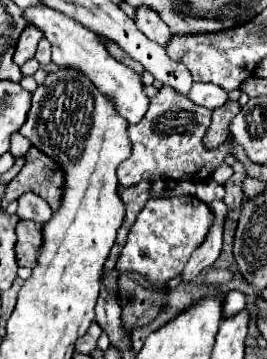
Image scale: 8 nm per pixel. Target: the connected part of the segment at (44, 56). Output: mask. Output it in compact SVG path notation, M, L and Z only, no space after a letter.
M40 39L34 59L38 59L40 65L48 65L48 63L52 63L52 61L50 61L50 47L48 47L48 41L46 41L46 39Z

